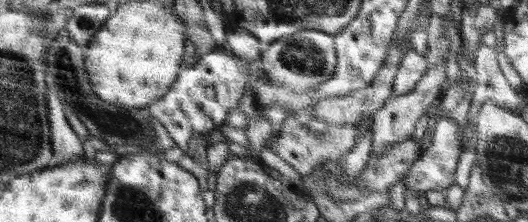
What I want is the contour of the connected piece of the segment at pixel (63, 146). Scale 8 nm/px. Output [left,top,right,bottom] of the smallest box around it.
[46,90,89,167]

